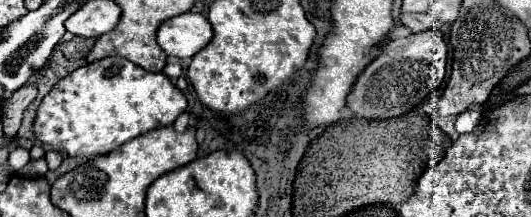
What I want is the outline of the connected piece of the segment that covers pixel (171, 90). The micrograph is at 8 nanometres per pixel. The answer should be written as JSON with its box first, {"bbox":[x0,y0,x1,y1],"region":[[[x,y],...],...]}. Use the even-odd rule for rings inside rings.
{"bbox":[35,57,187,155],"region":[[[121,57],[87,63],[63,77],[41,101],[35,117],[35,137],[67,155],[105,155],[141,133],[171,125],[187,107],[185,95],[165,73],[151,73]]]}

